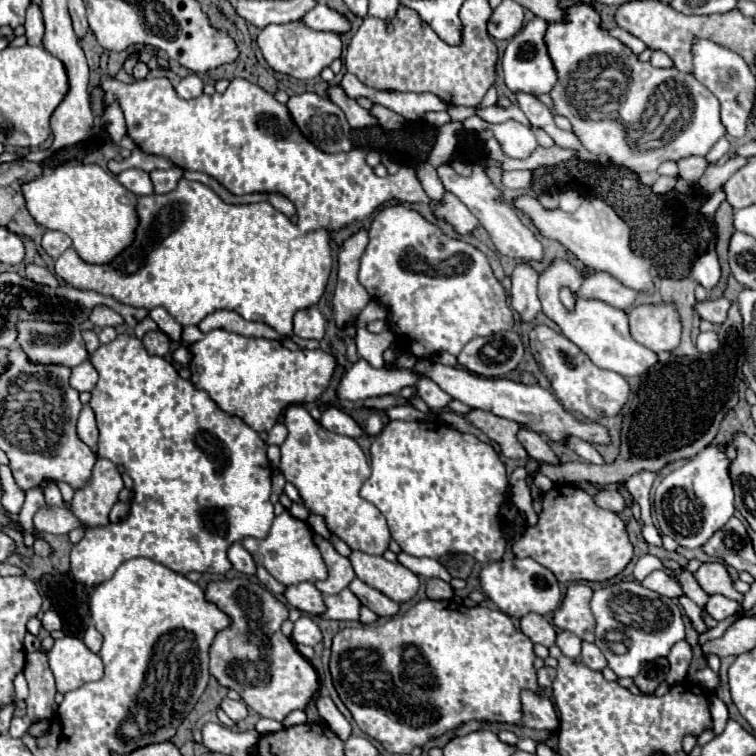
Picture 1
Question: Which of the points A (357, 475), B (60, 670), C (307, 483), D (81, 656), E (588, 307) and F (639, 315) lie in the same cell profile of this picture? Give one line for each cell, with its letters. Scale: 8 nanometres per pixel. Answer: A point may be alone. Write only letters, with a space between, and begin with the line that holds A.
A C
B D
E
F

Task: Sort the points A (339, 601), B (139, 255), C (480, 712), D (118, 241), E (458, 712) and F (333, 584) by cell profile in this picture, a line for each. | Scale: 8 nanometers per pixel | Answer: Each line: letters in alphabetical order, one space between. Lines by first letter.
A
B
C E
D
F

